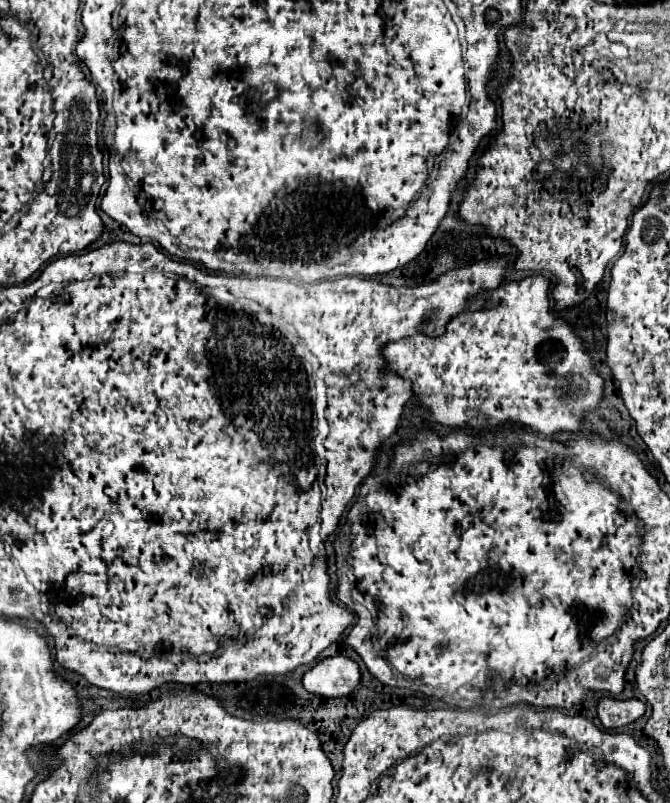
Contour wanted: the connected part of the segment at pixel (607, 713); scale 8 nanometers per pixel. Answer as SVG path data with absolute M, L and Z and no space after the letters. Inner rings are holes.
M600 698L596 710L598 710L598 718L606 728L620 728L624 724L638 720L646 712L646 704L636 698L630 700Z

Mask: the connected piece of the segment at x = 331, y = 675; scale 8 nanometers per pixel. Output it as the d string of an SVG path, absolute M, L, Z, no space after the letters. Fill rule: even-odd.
M332 656L324 658L316 666L312 666L304 678L304 688L312 694L328 696L328 698L340 698L352 694L362 682L362 674L358 664L348 656Z

